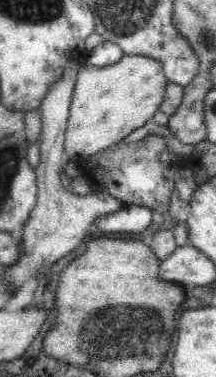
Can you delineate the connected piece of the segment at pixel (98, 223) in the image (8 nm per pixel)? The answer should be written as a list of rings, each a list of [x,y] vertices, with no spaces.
[[[128,205],[108,216],[96,218],[92,225],[104,233],[141,233],[149,224],[151,224],[150,215],[152,210],[146,207]]]

